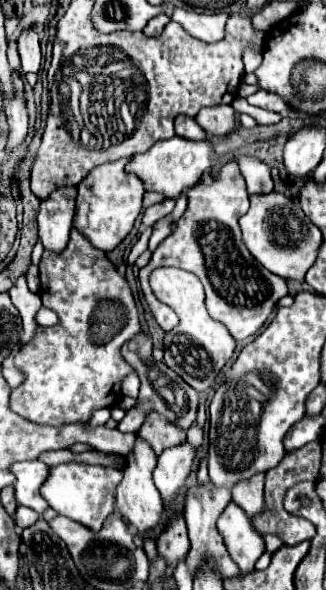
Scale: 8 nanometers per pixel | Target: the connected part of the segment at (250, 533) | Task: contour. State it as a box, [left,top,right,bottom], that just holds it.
[217,502,263,574]

